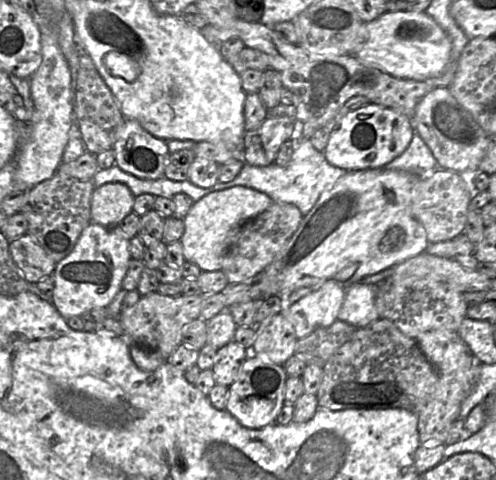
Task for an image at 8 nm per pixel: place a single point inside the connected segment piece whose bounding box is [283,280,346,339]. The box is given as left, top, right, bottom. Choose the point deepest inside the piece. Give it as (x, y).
(319, 309)

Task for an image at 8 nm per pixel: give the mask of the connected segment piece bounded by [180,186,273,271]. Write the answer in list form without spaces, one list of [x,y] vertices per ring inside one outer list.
[[[245,186],[212,192],[194,202],[185,216],[181,237],[184,258],[202,271],[222,270],[222,261],[241,227],[265,211],[273,200],[265,193]]]

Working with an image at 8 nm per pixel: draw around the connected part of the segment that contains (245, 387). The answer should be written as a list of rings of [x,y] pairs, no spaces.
[[[250,355],[242,364],[236,380],[228,387],[226,411],[244,427],[260,429],[276,423],[285,402],[284,393],[288,375],[283,367],[261,355]]]

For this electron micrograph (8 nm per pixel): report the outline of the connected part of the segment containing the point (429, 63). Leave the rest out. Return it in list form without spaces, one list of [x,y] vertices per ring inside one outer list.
[[[386,11],[364,27],[365,39],[354,56],[368,67],[401,79],[425,81],[441,75],[450,61],[450,38],[426,12]]]

